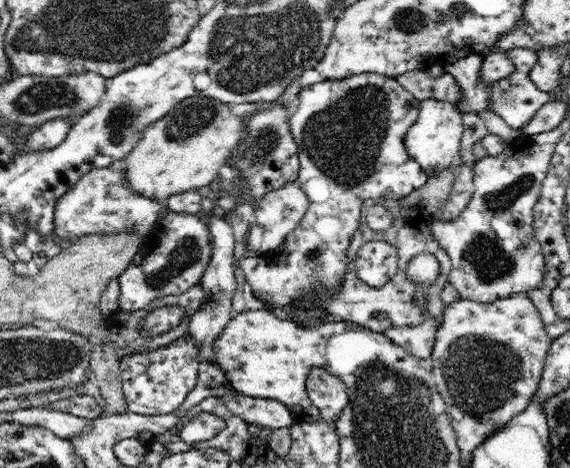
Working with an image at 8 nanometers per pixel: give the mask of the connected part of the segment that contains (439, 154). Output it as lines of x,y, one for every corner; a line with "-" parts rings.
426,98
420,101
418,117
409,128
406,136
406,149
410,157
418,161
430,178
447,169
459,157
460,142
464,131
463,114
455,109
453,103

